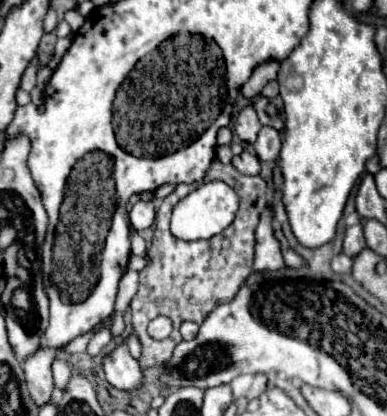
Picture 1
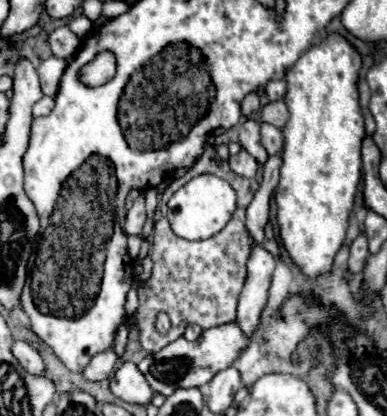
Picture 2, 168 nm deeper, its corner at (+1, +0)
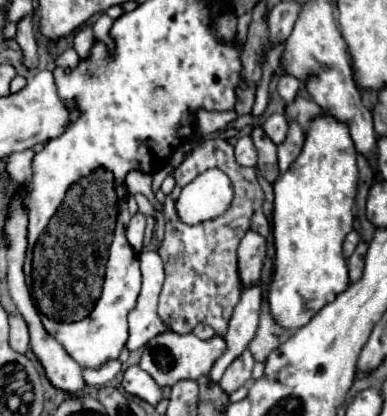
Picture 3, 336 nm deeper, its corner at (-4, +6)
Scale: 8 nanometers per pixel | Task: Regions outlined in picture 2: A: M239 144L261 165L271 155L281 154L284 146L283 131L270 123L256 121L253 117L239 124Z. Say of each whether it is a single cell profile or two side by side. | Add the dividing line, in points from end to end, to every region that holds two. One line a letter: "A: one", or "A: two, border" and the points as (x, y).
A: two, border (261, 122), (259, 125), (260, 144), (268, 156)

